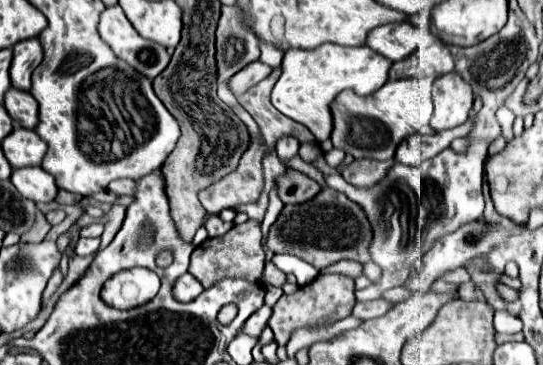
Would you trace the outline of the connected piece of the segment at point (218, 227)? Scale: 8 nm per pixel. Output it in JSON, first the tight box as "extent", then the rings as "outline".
{"extent":[205,215,233,237],"outline":[[[209,215],[207,221],[205,221],[205,229],[209,231],[209,237],[221,237],[221,235],[225,235],[231,227],[233,227],[233,223],[221,221],[217,215]]]}

